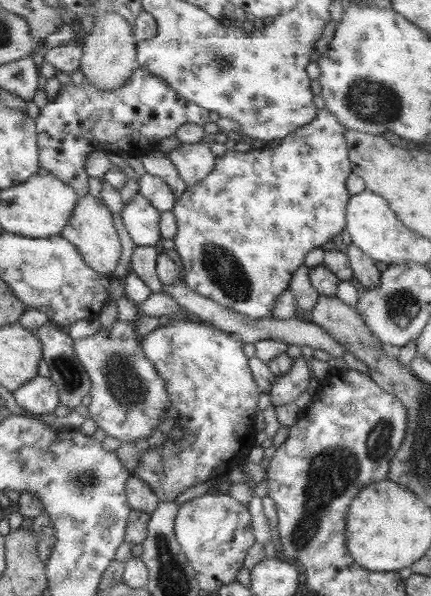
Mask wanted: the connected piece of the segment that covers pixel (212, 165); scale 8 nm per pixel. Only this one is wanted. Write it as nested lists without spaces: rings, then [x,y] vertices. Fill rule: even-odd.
[[[206,138],[197,143],[181,143],[169,152],[189,187],[204,182],[216,170],[218,157],[212,152],[212,143]]]

